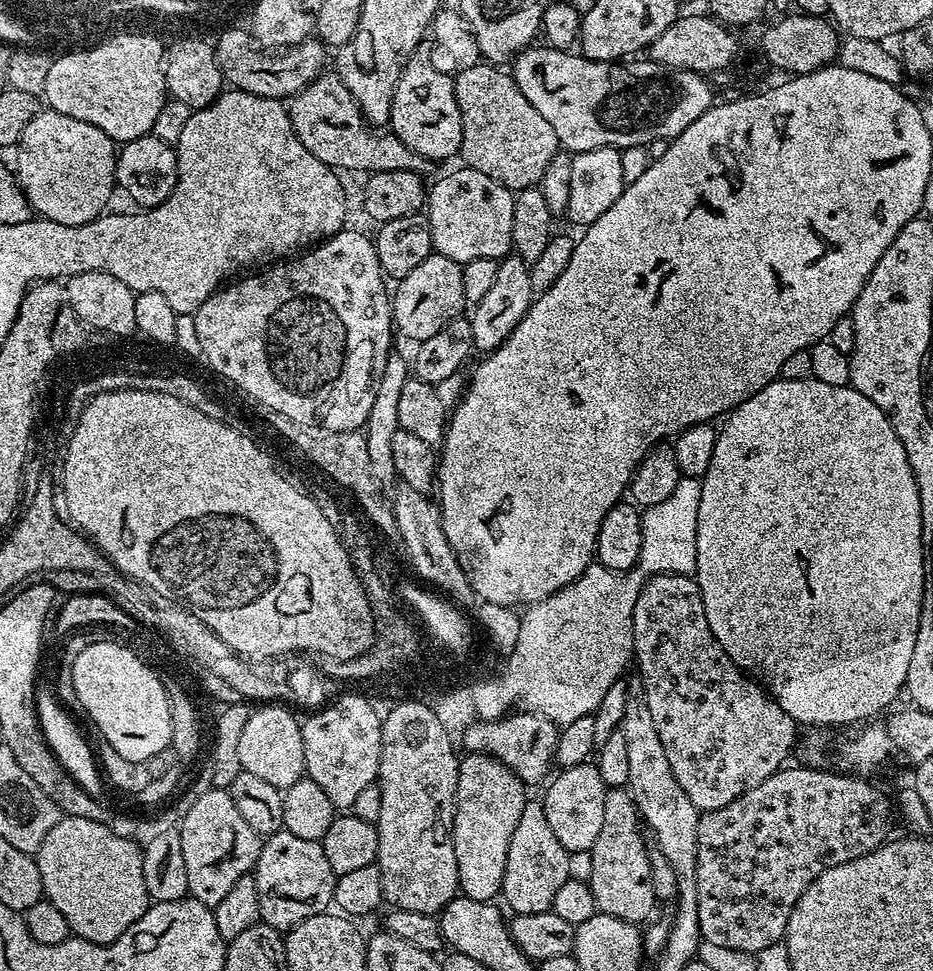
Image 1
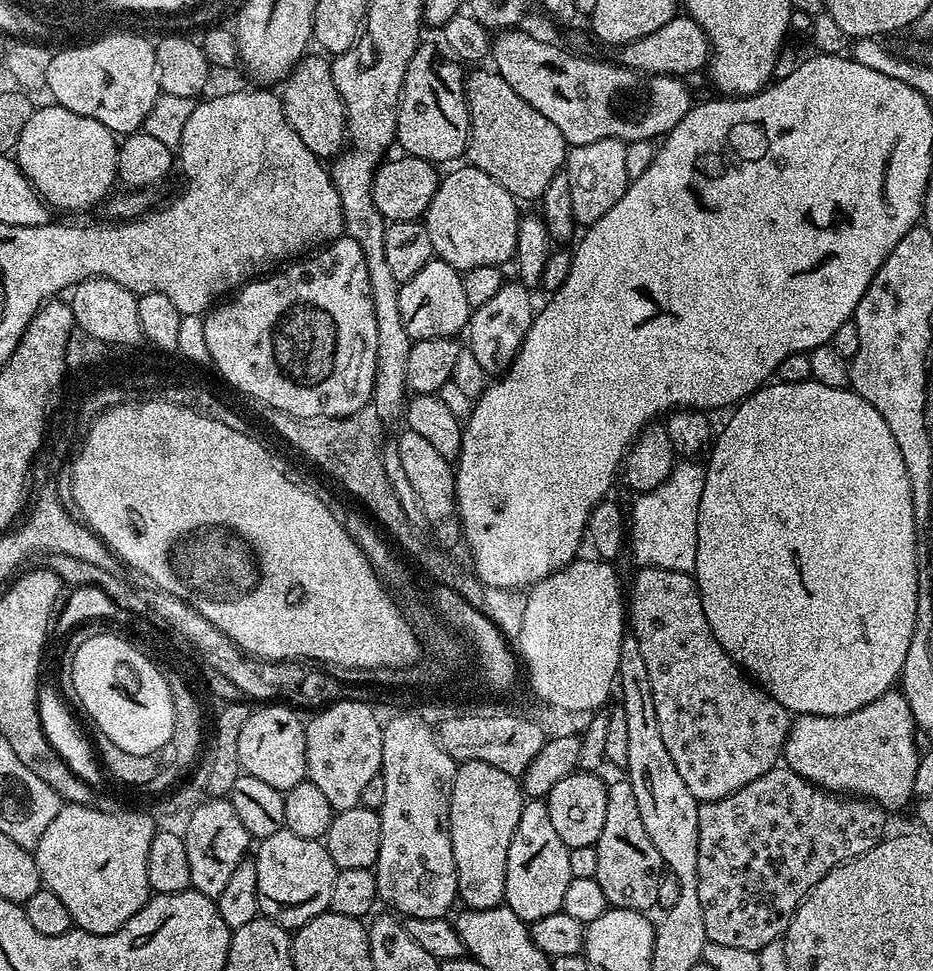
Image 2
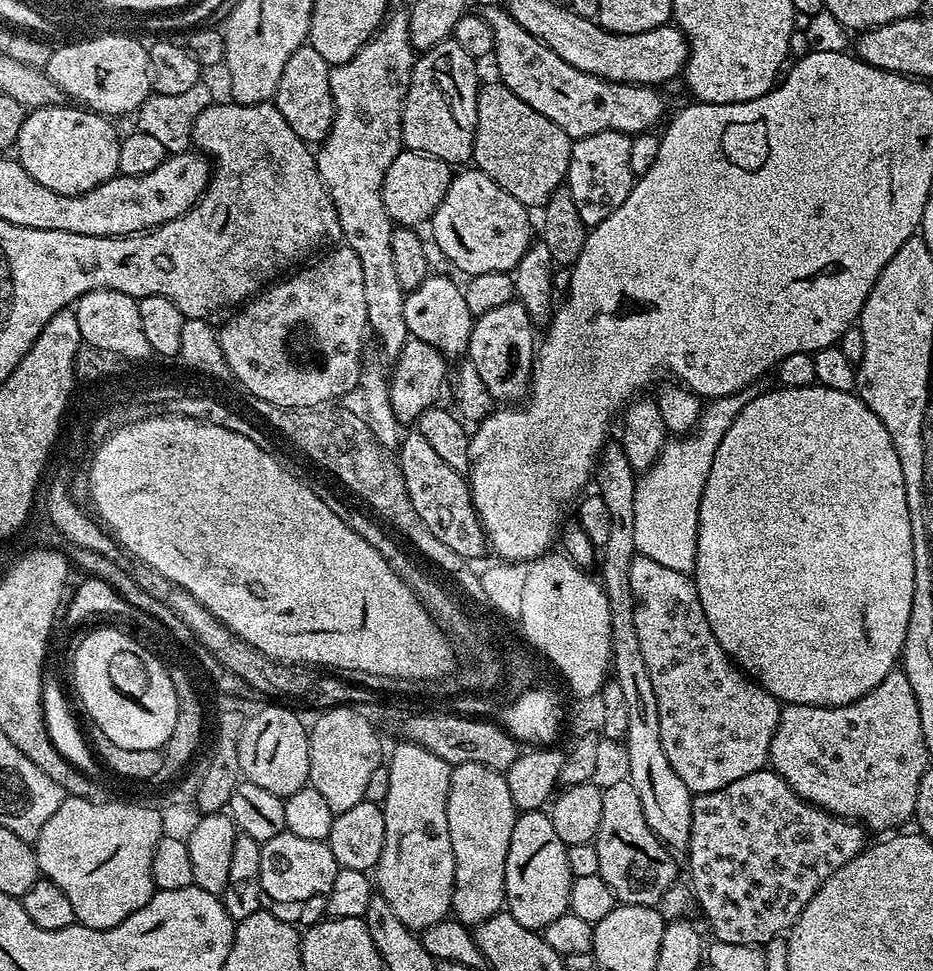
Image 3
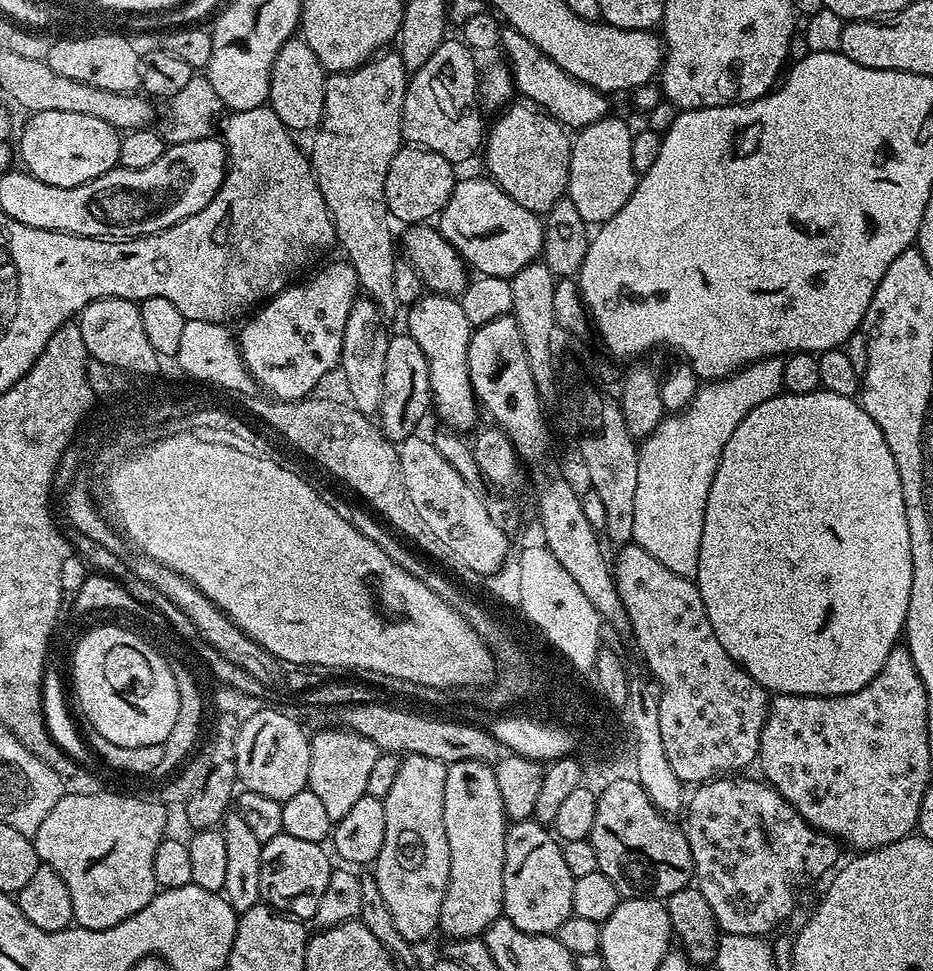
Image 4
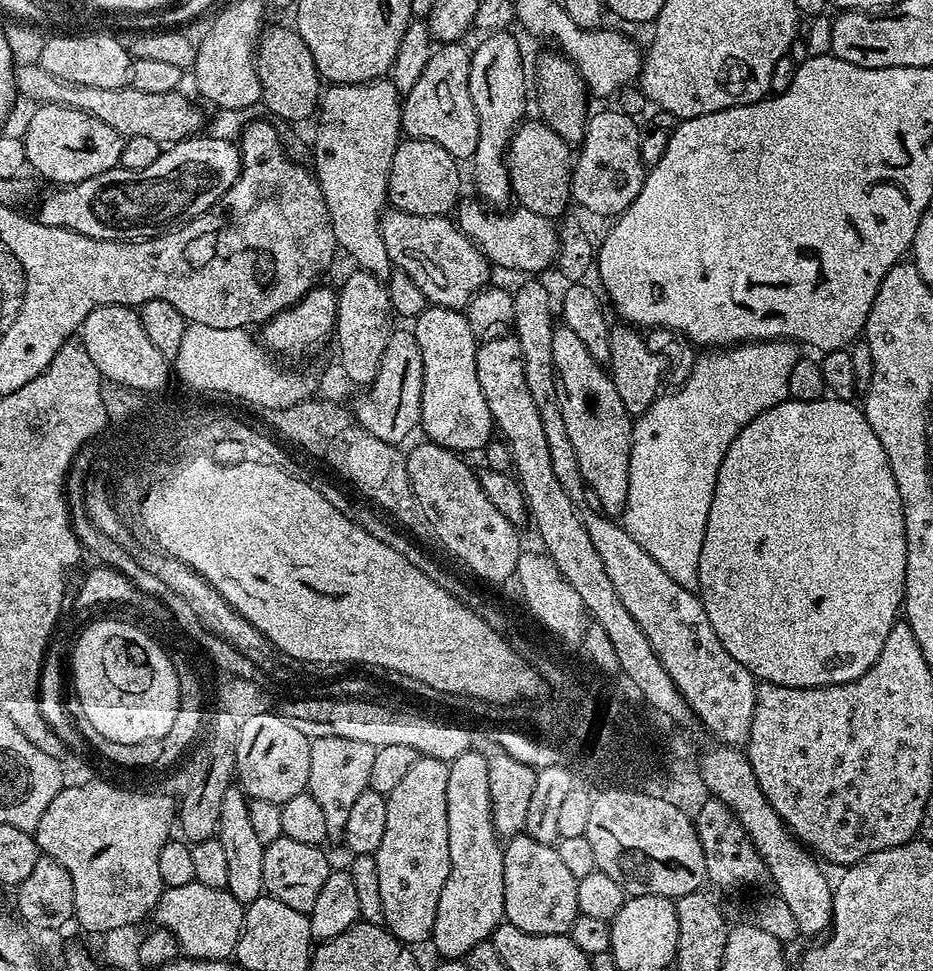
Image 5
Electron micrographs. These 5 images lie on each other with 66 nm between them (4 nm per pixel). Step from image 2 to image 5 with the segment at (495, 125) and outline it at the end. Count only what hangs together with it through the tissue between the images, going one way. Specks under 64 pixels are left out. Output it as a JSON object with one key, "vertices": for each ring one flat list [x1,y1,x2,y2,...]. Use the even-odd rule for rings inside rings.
{"vertices":[[539,118,525,119,512,134,508,143,508,173,512,183,512,194,515,203,534,214,542,214,551,221,556,216,563,217,572,198,572,165,573,149,550,130,550,126]]}

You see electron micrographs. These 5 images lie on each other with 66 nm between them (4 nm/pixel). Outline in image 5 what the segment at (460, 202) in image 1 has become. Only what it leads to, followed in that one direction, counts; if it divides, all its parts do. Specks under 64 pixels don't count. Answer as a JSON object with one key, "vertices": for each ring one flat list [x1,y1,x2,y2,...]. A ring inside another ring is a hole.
{"vertices":[[472,198,469,204,463,204,459,205,454,219,460,229,478,245,489,265,496,267,497,264,512,272,532,272,528,274,540,274,536,272,544,272,555,265,560,249,560,234,553,221,519,206,513,207,513,212,497,212,489,210,476,198]]}

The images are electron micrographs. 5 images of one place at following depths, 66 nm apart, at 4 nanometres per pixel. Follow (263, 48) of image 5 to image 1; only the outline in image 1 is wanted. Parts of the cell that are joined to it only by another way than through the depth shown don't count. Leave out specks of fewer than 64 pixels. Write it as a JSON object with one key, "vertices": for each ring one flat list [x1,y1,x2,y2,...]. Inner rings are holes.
{"vertices":[[325,70,315,76,301,92,291,97,287,105,288,117,294,126,294,134,318,158,318,162,329,168,348,172,371,174,382,170,406,170,423,173,426,162,415,156,397,136,384,130,377,130,360,113,354,94,346,90,342,78,335,71]]}

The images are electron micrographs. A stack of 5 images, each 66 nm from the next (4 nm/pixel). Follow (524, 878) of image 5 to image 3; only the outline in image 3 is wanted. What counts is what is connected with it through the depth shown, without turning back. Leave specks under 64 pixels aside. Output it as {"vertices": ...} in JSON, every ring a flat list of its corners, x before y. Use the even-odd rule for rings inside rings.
{"vertices":[[547,811,520,812,514,822,514,834,510,834,510,850,506,854,506,886,504,899,506,911,522,926,533,930,542,930,554,922,554,918,562,918,570,910,570,886,572,875,570,866,566,866,566,850,568,845,558,838,554,831,554,822]]}

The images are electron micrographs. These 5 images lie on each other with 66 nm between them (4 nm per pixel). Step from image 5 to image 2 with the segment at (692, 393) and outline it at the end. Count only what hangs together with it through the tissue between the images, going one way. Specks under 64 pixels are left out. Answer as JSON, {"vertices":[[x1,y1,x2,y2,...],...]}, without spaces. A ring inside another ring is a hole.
{"vertices":[[680,462,675,465,668,476,668,480,662,482,656,489,652,489,649,492,637,495,636,501,632,504,632,516,630,512,630,544,636,547,636,560,637,565,647,566,650,568,665,568,666,570,678,570,679,572,686,572,689,574,696,571,696,535,698,534,698,506,702,502,702,486,704,485,704,470,705,465,700,462]]}

